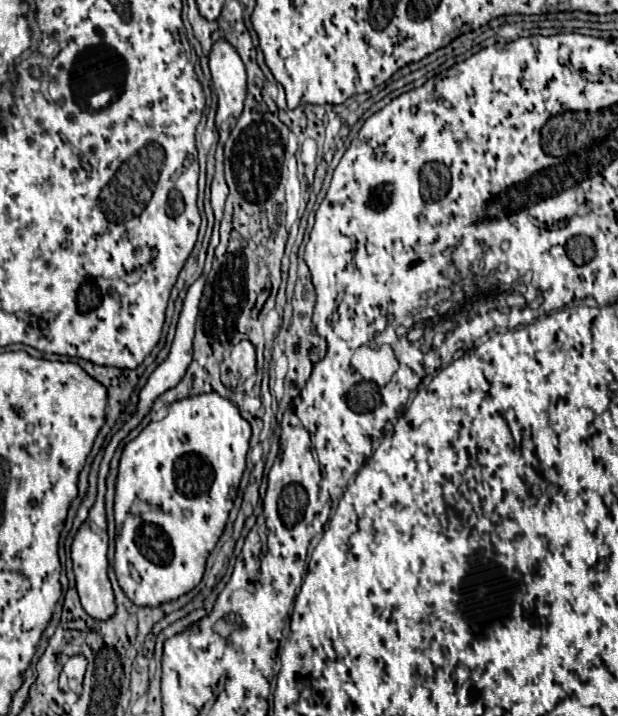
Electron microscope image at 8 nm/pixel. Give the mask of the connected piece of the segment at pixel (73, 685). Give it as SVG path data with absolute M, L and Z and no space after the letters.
M82 655L68 659L68 663L64 665L62 675L60 675L60 689L62 691L74 691L76 695L80 695L84 671L86 671L86 659Z

